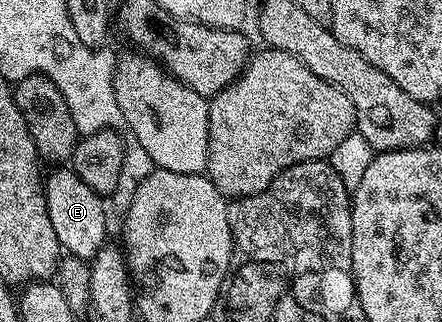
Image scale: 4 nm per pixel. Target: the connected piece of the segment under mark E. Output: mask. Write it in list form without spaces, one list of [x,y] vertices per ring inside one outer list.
[[[70,166],[52,168],[55,169],[46,173],[43,189],[47,195],[49,218],[53,221],[53,230],[57,234],[59,247],[66,255],[76,256],[90,262],[108,243],[108,205],[104,197],[98,196],[93,190],[89,190],[89,186],[85,186],[85,182],[81,182],[74,168]]]

